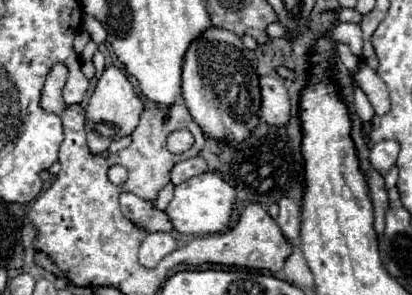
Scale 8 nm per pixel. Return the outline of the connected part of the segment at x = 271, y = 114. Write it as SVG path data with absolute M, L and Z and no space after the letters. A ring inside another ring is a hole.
M262 76L260 78L262 86L262 110L260 116L266 120L270 126L288 126L290 122L290 96L282 82L276 76Z

